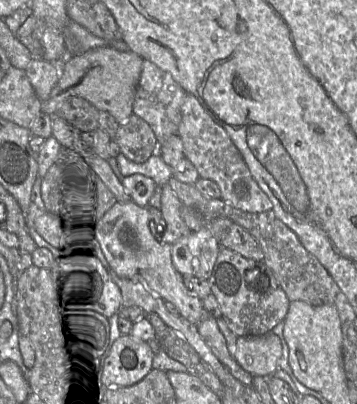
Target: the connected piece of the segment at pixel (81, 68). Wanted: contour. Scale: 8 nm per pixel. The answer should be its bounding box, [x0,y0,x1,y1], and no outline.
[41,46,143,126]

